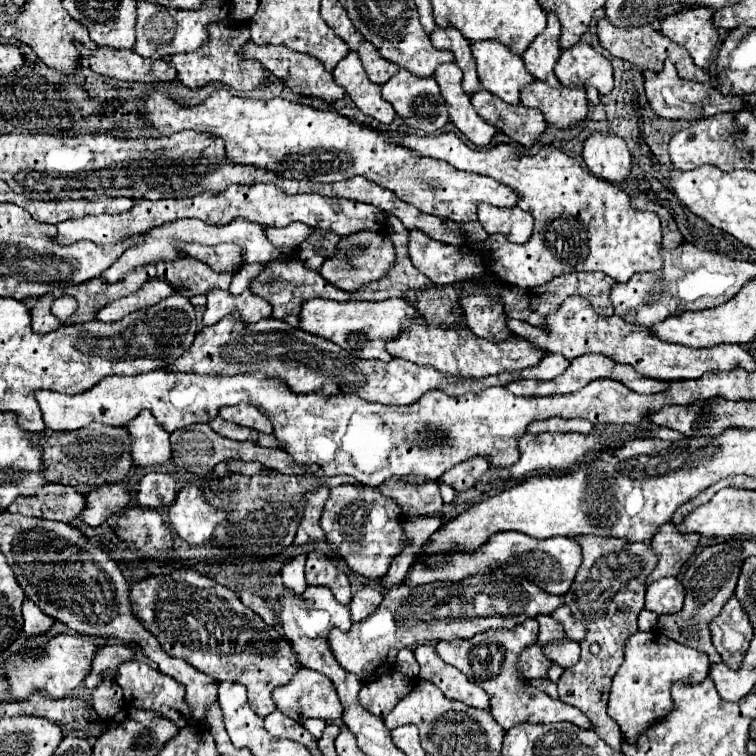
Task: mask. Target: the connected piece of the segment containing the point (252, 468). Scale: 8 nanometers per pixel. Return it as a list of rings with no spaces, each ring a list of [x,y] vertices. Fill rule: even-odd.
[[[231,460],[229,463],[229,469],[233,473],[238,473],[246,476],[252,476],[259,474],[264,470],[264,466],[259,462],[245,462],[242,460]]]

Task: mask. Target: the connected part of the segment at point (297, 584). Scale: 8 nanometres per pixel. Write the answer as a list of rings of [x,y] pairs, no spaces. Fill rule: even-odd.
[[[298,556],[290,562],[284,562],[284,568],[282,568],[282,580],[284,580],[284,588],[296,596],[302,596],[304,594],[304,588],[308,586],[306,584],[306,578],[304,578],[304,562],[306,558],[304,556]]]

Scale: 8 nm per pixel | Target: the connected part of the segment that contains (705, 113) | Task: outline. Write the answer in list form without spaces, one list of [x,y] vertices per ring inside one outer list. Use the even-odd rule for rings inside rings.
[[[666,60],[664,70],[660,74],[646,72],[644,74],[644,86],[646,86],[646,98],[650,102],[650,108],[658,118],[664,120],[700,120],[700,118],[710,118],[720,112],[740,112],[744,110],[744,102],[740,96],[724,96],[716,92],[710,84],[700,84],[700,82],[688,82],[678,76],[674,64]]]

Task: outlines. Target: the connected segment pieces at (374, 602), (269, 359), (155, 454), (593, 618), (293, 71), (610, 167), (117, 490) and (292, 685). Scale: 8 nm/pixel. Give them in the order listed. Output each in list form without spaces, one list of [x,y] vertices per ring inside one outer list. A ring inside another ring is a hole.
[[[370,586],[362,588],[360,592],[354,594],[352,602],[350,602],[350,614],[352,614],[352,622],[360,622],[366,620],[382,602],[382,594]]]
[[[238,314],[224,316],[212,326],[202,328],[196,334],[196,340],[192,342],[192,348],[184,352],[174,364],[166,366],[172,372],[188,372],[188,374],[250,374],[250,372],[264,372],[268,376],[276,376],[284,380],[292,392],[308,394],[308,392],[322,392],[324,396],[338,396],[342,394],[354,394],[364,398],[366,402],[378,402],[378,404],[414,404],[420,400],[420,396],[428,390],[444,390],[448,394],[462,394],[466,390],[478,392],[490,386],[504,386],[516,378],[536,378],[536,380],[552,380],[562,374],[570,362],[561,354],[551,353],[532,368],[516,370],[516,372],[502,372],[500,376],[488,376],[484,380],[464,380],[464,382],[452,382],[450,376],[444,376],[442,372],[436,372],[432,366],[416,366],[408,360],[392,358],[390,362],[380,360],[360,360],[346,352],[344,348],[326,342],[320,336],[308,334],[300,328],[294,328],[286,324],[284,320],[268,320],[268,324],[262,332],[258,332],[256,324],[244,324]]]
[[[144,410],[126,426],[132,434],[132,458],[136,466],[156,466],[172,458],[170,434]]]
[[[582,536],[580,540],[584,562],[576,574],[570,592],[564,594],[564,602],[570,606],[572,614],[584,622],[586,636],[580,640],[582,656],[578,664],[564,670],[558,680],[560,700],[582,710],[594,724],[594,732],[614,750],[620,750],[622,736],[618,724],[606,714],[608,692],[612,676],[624,662],[624,644],[638,632],[638,614],[644,608],[646,578],[656,568],[656,552],[652,552],[650,542],[628,542],[620,538],[600,538]],[[590,644],[598,644],[600,652],[592,654]]]
[[[254,42],[244,44],[242,52],[244,52],[242,54],[244,58],[252,58],[252,60],[262,62],[264,68],[268,68],[276,78],[280,78],[282,82],[288,82],[288,90],[294,92],[296,96],[312,96],[312,98],[320,98],[320,100],[332,104],[336,100],[344,98],[344,94],[346,94],[344,88],[334,82],[332,74],[326,72],[324,66],[316,58],[312,58],[308,54],[292,52],[292,50],[284,48],[284,46],[256,46]]]
[[[594,134],[586,140],[582,158],[588,170],[610,182],[620,184],[630,174],[630,152],[622,138],[610,134]]]
[[[106,484],[86,494],[86,506],[80,512],[80,520],[86,526],[100,526],[128,504],[130,492],[122,484]]]
[[[300,668],[300,672],[296,672],[286,686],[278,686],[272,696],[278,710],[296,722],[306,718],[336,722],[344,712],[334,684],[324,674],[308,668]]]

